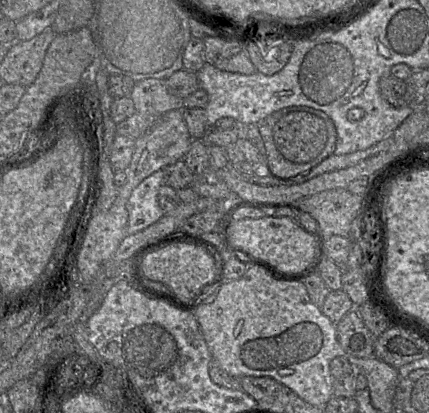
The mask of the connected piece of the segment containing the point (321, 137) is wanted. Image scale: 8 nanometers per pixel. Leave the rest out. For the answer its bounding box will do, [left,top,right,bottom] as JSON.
[273,112,327,165]

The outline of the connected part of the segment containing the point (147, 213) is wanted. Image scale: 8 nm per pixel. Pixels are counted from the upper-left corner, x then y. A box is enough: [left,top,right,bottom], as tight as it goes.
[127,169,164,234]

